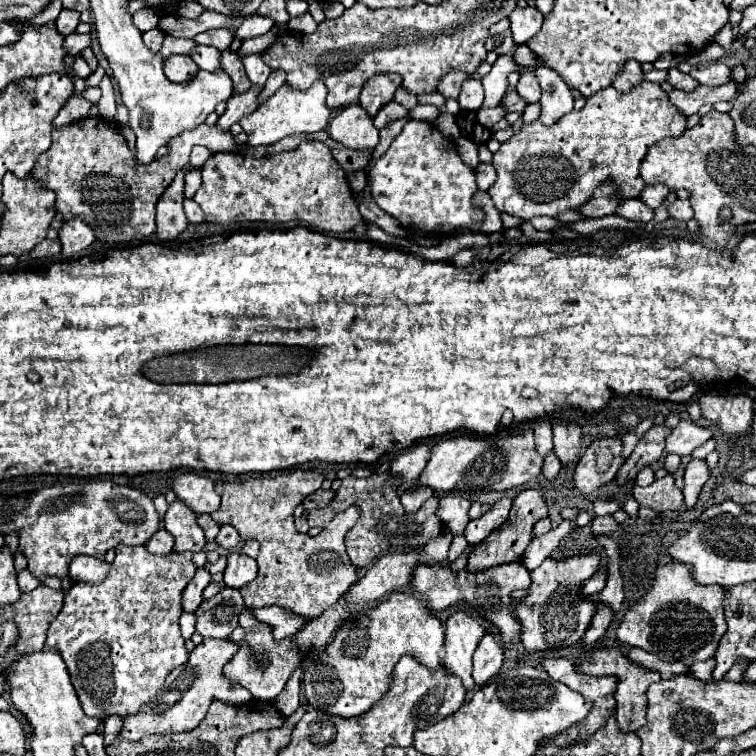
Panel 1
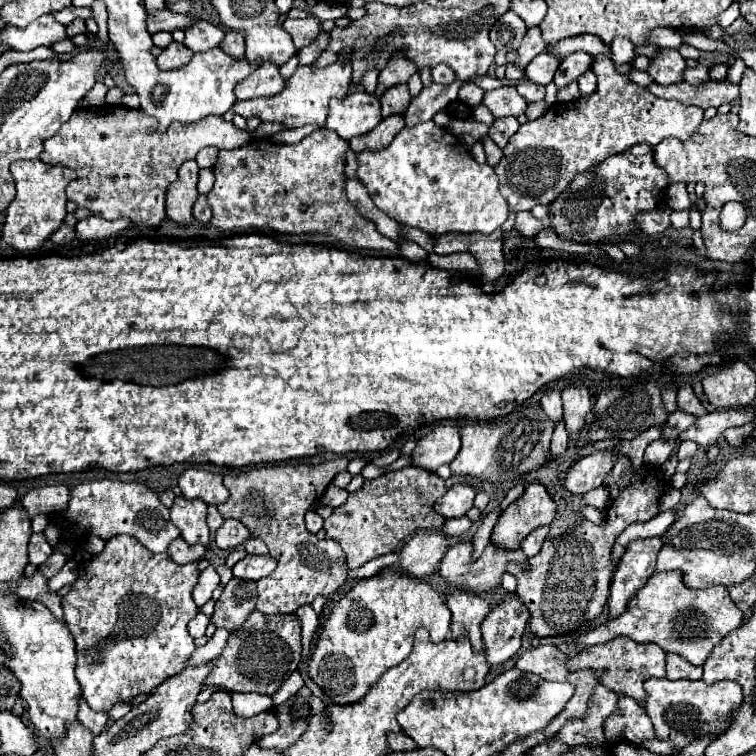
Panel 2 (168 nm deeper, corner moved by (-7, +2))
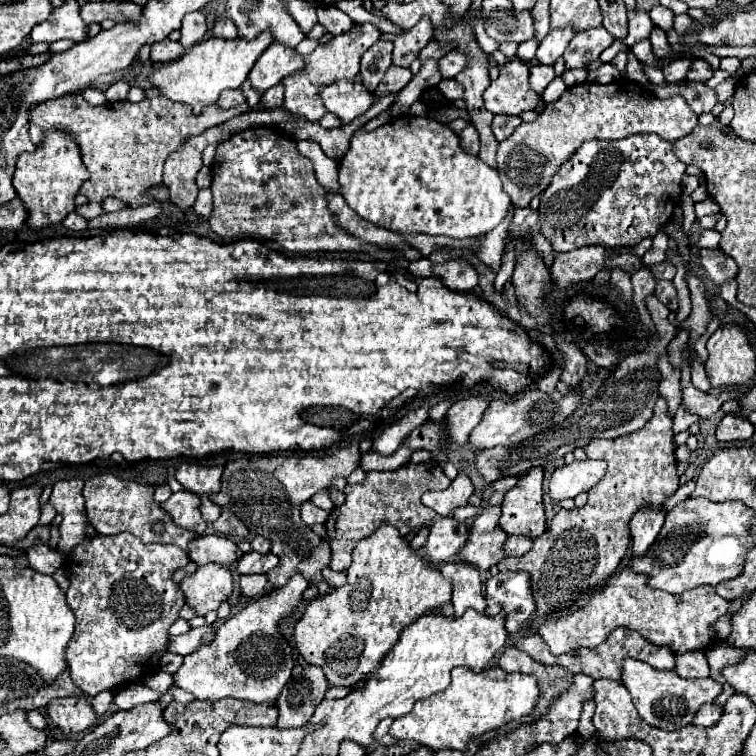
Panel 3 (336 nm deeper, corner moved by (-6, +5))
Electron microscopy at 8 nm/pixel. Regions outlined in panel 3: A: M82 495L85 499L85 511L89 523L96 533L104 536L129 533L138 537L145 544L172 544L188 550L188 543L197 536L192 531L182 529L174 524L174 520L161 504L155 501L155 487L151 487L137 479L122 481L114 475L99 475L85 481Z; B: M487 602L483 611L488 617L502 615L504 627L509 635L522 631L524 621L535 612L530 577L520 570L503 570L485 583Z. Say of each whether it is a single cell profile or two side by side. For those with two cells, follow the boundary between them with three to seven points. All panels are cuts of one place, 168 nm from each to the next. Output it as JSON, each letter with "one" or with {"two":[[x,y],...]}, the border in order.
{"A":"one","B":"one"}

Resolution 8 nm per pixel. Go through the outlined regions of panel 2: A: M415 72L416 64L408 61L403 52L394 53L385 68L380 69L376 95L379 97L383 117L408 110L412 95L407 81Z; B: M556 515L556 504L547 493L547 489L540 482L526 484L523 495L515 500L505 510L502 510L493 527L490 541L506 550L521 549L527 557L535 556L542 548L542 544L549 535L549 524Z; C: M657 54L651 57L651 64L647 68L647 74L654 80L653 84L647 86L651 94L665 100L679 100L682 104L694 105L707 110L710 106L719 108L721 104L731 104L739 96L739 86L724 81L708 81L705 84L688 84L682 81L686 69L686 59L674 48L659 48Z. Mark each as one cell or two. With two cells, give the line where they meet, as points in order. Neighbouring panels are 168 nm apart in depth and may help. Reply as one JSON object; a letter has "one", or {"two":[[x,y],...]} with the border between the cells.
{"A":{"two":[[406,83],[392,85],[380,97]]},"B":{"two":[[547,527],[545,525],[535,527],[519,543],[520,548]]},"C":{"two":[[681,81],[670,84],[654,82]]}}

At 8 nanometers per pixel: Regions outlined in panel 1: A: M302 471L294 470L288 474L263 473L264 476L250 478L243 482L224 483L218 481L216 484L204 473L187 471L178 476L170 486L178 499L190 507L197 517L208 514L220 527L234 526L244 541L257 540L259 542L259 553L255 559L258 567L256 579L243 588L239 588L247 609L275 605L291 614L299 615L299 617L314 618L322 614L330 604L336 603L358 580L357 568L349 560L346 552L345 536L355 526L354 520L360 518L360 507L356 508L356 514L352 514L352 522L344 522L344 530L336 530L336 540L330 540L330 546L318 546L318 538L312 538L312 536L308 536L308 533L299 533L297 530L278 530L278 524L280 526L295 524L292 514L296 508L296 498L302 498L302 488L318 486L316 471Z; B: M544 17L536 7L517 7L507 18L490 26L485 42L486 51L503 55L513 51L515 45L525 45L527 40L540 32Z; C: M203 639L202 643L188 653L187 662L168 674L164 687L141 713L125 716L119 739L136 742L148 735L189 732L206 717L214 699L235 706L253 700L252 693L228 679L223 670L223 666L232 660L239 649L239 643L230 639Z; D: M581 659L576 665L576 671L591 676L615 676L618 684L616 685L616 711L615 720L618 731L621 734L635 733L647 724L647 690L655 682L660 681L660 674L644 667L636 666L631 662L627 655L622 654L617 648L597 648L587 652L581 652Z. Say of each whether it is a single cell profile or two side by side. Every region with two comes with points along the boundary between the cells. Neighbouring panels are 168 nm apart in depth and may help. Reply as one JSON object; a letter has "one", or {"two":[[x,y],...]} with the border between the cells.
{"A":{"two":[[215,484],[214,490],[220,498],[220,503],[212,513],[208,514]]},"B":{"two":[[507,16],[512,41],[515,44]]},"C":"one","D":"one"}

